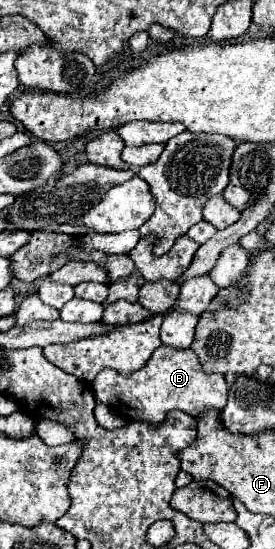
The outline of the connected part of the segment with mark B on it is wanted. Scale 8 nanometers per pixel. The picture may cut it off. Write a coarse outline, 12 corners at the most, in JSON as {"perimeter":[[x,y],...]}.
{"perimeter":[[160,346],[128,376],[102,370],[90,386],[126,420],[200,418],[224,408],[224,376],[190,348]]}

